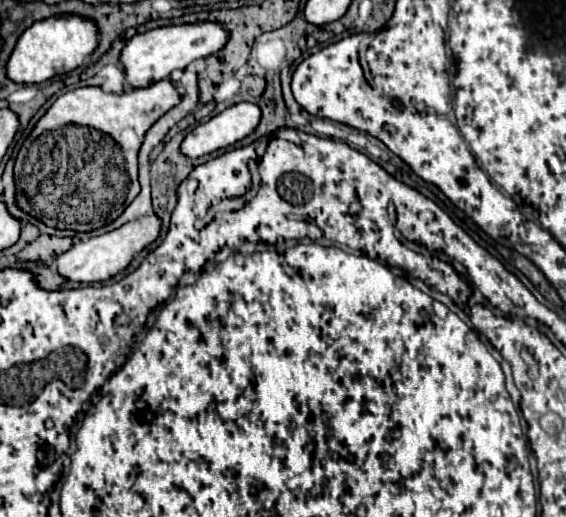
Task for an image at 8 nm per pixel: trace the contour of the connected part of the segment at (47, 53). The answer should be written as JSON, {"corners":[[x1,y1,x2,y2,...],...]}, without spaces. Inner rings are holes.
{"corners":[[54,16,42,22,34,22,34,26,26,28,18,38,6,64,6,76,18,84,44,82,56,74,78,68,82,64,82,58,94,52,94,46,98,46,98,28,94,22,86,22,86,18]]}

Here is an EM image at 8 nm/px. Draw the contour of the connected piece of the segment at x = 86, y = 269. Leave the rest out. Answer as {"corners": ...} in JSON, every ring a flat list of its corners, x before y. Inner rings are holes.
{"corners":[[156,214,150,216,142,216,136,218,112,232,106,232,102,236,87,238,84,236,78,244,74,244,70,250,54,256,56,260,56,272,64,278,64,280,72,280,72,282,104,282,112,276,116,276,118,272,122,272,132,258,146,248,148,244,152,244,160,234,160,218]]}

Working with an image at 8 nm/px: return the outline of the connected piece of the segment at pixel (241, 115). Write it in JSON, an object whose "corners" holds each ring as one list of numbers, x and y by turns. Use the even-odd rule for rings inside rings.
{"corners":[[240,102,226,108,204,124,198,124,180,144,186,158,200,158,246,138,260,122,260,108,250,102]]}

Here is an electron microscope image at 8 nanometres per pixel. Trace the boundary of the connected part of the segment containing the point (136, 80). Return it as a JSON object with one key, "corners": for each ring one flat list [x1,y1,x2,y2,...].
{"corners":[[214,22,166,26,130,38,120,52,120,64,130,88,146,88,168,78,172,70,184,70,190,62,216,54,218,50,222,50,224,44,226,30,222,30,222,26,214,26]]}

